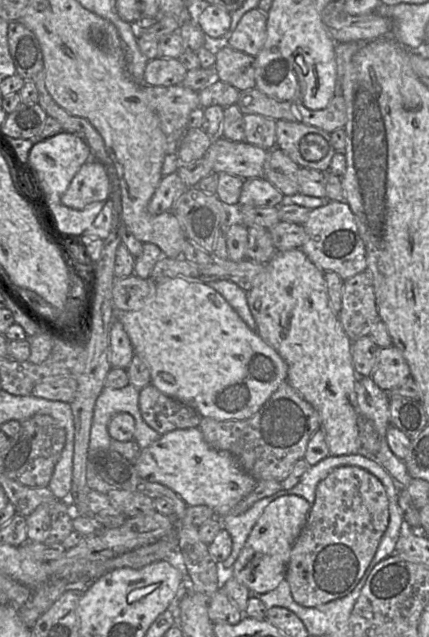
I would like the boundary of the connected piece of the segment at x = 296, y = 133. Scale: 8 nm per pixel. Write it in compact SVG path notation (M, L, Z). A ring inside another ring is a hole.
M286 120L276 121L276 148L287 154L300 168L306 167L329 172L336 150L331 144L330 133L312 125Z

